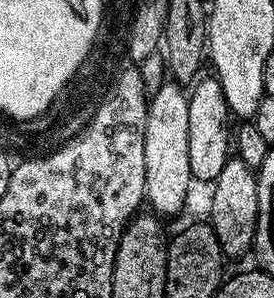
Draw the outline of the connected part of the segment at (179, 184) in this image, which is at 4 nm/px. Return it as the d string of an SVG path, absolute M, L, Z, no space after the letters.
M173 80L163 82L147 101L144 136L145 199L147 205L152 206L151 211L161 217L172 216L183 208L194 180L189 163L188 104L189 97L185 89Z

